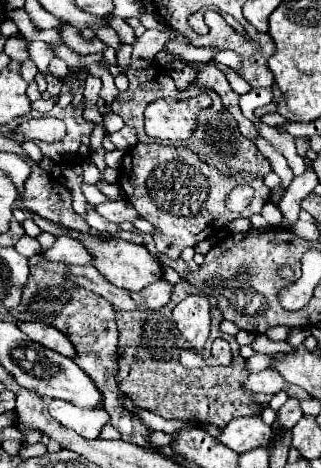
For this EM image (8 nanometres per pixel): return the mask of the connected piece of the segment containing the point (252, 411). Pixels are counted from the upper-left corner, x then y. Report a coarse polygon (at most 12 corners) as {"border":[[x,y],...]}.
{"border":[[173,307],[133,311],[117,385],[141,409],[221,431],[261,415],[235,337],[227,367],[185,369]]}

